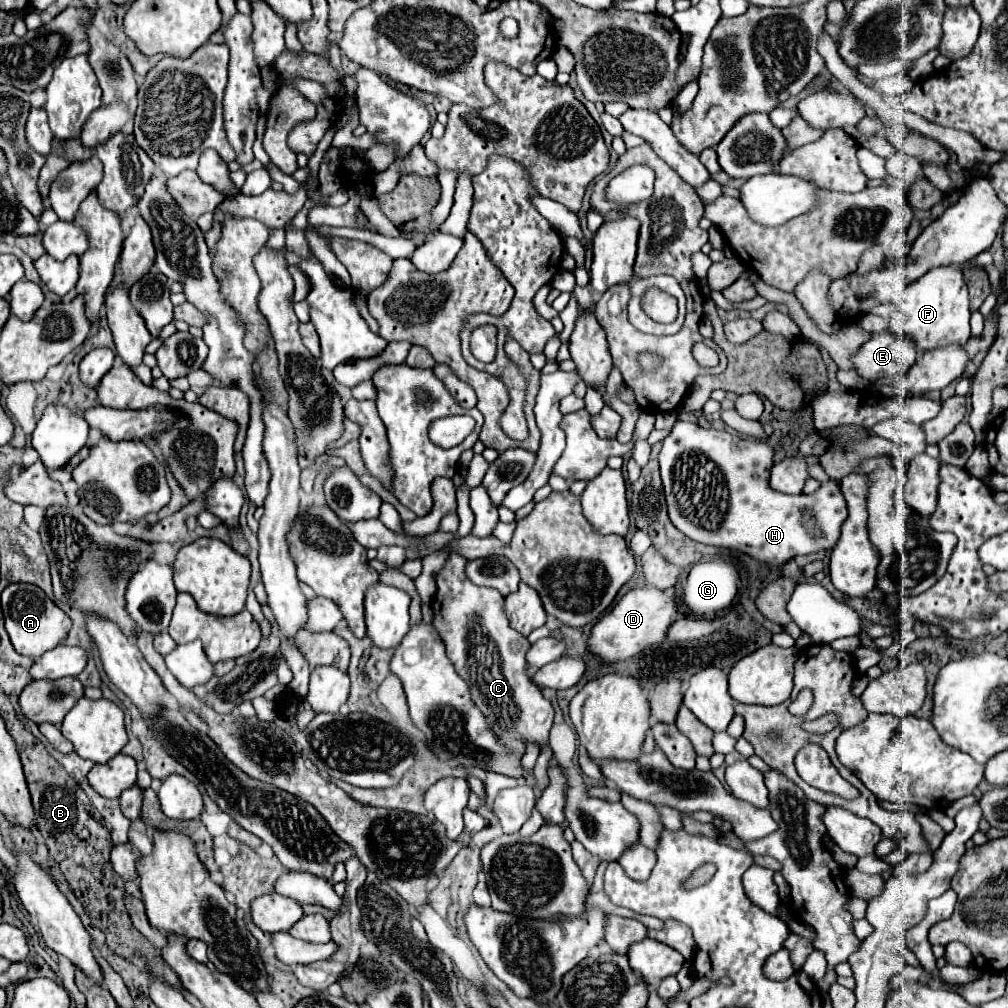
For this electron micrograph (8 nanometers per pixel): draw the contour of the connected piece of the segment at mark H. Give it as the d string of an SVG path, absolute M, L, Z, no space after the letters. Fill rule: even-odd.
M677 420L671 434L663 440L663 448L659 454L661 464L661 478L663 478L663 492L667 500L667 512L677 530L689 536L693 542L715 546L715 548L729 548L743 552L757 562L779 568L787 564L791 558L799 554L815 554L821 548L833 548L841 536L841 524L845 522L847 508L845 498L841 496L841 488L835 480L825 480L813 494L799 494L787 496L771 490L769 486L769 470L773 466L773 448L767 440L751 440L751 438L737 438L723 430L703 430L695 422ZM809 508L819 518L819 526L823 528L825 536L813 540L803 530L801 514Z

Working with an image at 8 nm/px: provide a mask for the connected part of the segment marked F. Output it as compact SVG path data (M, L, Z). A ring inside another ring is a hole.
M939 266L905 288L903 302L897 306L889 320L887 332L899 336L911 336L917 350L933 350L949 344L967 344L969 340L969 294L961 270L953 266Z

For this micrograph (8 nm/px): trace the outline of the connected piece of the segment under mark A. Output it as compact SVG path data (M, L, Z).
M9 584L1 594L1 608L9 638L15 650L23 656L33 656L33 658L43 656L45 650L59 646L61 640L71 630L69 616L59 606L55 606L41 588L33 584Z

